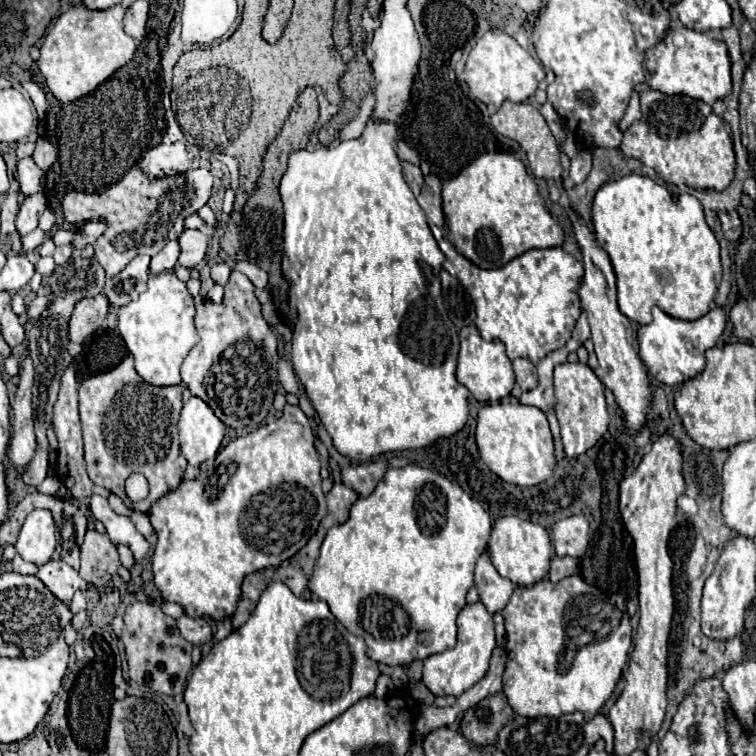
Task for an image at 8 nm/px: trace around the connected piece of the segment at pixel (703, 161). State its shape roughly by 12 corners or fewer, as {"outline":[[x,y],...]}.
{"outline":[[641,92],[625,156],[667,184],[725,190],[733,142],[711,106]]}

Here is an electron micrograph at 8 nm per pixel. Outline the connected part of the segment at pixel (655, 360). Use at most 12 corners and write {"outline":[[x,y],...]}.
{"outline":[[657,306],[639,326],[649,374],[679,386],[705,366],[727,314],[687,322]]}

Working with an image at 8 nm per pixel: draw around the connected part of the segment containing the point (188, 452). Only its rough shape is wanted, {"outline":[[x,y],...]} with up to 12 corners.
{"outline":[[191,396],[179,418],[181,452],[191,466],[215,458],[225,424]]}

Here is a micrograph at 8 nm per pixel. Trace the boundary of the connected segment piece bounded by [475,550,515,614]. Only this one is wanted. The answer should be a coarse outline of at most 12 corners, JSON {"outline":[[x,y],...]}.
{"outline":[[489,550],[475,568],[475,586],[489,614],[501,612],[515,584],[491,564]]}

